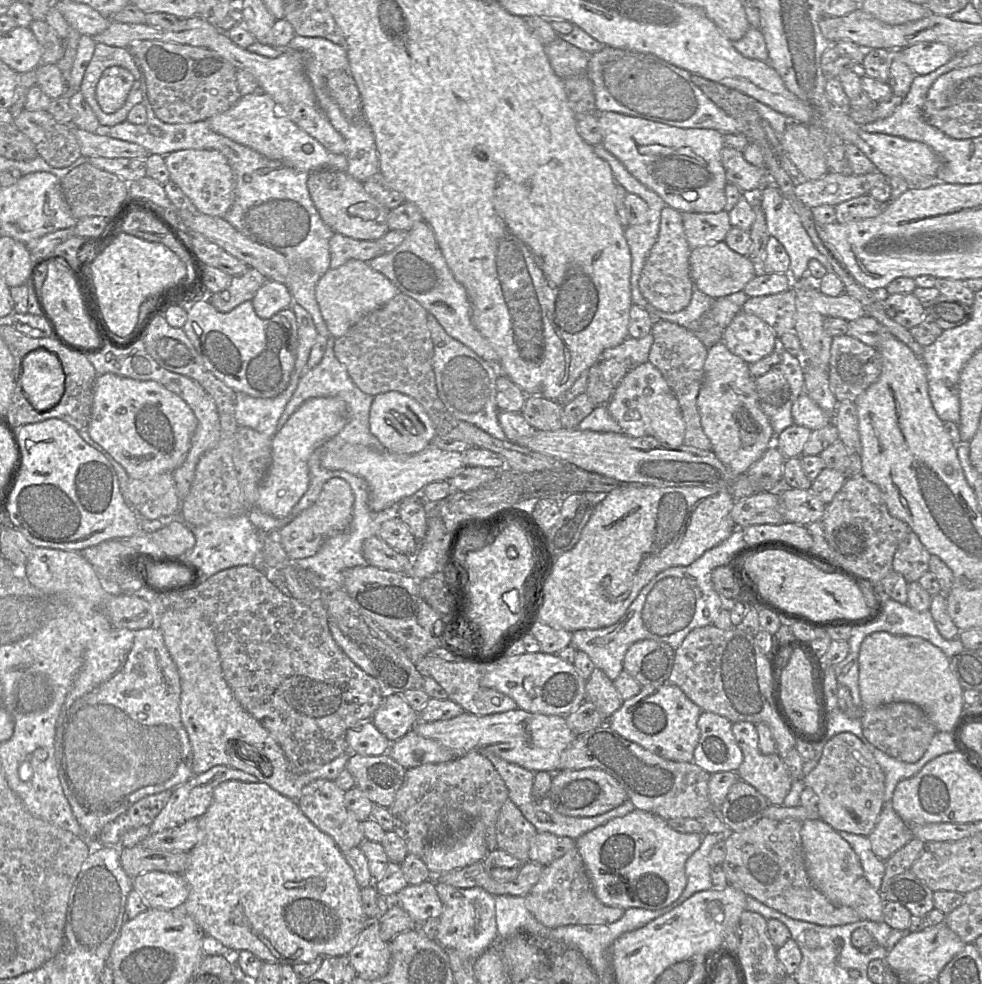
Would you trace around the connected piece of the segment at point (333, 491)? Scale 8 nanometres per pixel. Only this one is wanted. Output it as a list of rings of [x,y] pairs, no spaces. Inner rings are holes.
[[[331,478],[323,486],[317,500],[276,534],[291,560],[308,558],[317,553],[324,541],[347,529],[352,520],[354,495],[347,482]]]

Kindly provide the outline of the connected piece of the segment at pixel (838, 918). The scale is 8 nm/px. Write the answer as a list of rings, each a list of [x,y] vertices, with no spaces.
[[[762,817],[741,832],[729,832],[722,868],[729,885],[786,916],[822,926],[839,926],[861,920],[848,906],[832,903],[810,881],[805,869],[801,839],[802,822]]]

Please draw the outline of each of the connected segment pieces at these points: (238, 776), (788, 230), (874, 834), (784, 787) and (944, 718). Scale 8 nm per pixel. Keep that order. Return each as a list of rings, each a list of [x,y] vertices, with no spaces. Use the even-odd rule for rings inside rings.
[[[223,765],[212,767],[208,771],[191,777],[186,783],[174,789],[167,804],[149,825],[150,834],[161,832],[168,828],[181,825],[190,819],[199,819],[209,808],[214,789],[221,783],[236,780],[245,783],[257,783],[259,780],[241,770],[233,769]]]
[[[775,185],[766,187],[761,193],[744,193],[745,195],[754,194],[754,200],[758,200],[764,213],[768,233],[776,238],[785,248],[790,258],[790,266],[785,274],[788,274],[793,281],[803,278],[808,273],[808,262],[811,259],[819,261],[827,271],[832,271],[831,265],[825,256],[823,256],[814,246],[811,238],[804,229],[800,218],[797,218],[795,211],[788,201],[782,201],[779,204],[778,188]]]
[[[883,802],[877,824],[867,837],[873,853],[886,861],[914,836],[910,826],[898,816],[891,803]]]
[[[736,722],[732,731],[743,753],[743,761],[738,768],[737,775],[740,780],[753,786],[774,806],[783,806],[783,802],[791,790],[793,780],[777,753],[764,755],[759,749],[759,736],[756,725],[750,722]]]
[[[875,632],[863,640],[858,663],[863,710],[893,702],[910,702],[922,709],[938,732],[949,732],[963,716],[964,689],[950,668],[950,659],[928,640]]]

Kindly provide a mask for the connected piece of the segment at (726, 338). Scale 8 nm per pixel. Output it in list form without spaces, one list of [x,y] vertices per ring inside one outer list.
[[[740,311],[726,327],[722,342],[747,364],[755,363],[778,349],[772,328],[755,315]]]

